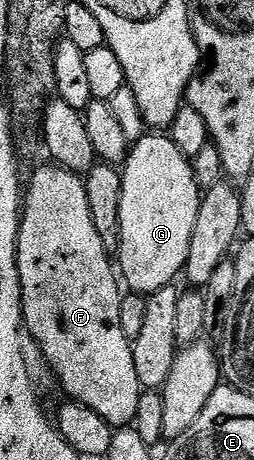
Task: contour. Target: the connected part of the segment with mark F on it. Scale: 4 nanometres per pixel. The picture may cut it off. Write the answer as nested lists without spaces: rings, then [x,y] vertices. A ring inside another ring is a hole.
[[[39,166],[33,172],[35,175],[28,179],[24,191],[18,238],[22,321],[29,338],[31,335],[38,342],[43,357],[50,362],[73,402],[88,405],[88,409],[100,413],[100,417],[115,429],[129,427],[136,417],[144,388],[140,377],[136,377],[132,342],[121,329],[120,309],[124,295],[122,291],[118,292],[120,279],[111,252],[106,250],[104,241],[100,241],[100,233],[96,233],[96,221],[92,221],[92,209],[88,209],[83,176],[75,175],[65,167],[49,166]]]

